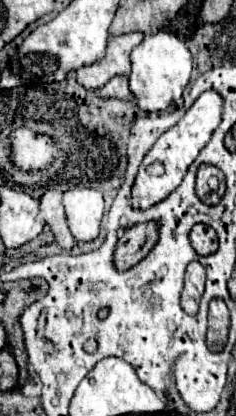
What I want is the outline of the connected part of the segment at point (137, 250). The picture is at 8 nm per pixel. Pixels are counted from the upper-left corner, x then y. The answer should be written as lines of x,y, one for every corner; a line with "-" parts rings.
146,221
130,227
116,245
114,251
114,263
116,269
124,271
138,261
142,261
150,249
158,243
158,221

